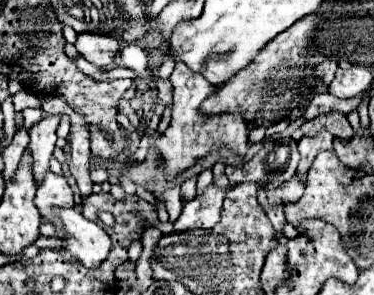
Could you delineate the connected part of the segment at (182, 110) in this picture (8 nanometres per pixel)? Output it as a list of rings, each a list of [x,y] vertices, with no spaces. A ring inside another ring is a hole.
[[[183,61],[175,65],[171,73],[173,83],[173,115],[165,133],[157,139],[157,149],[165,161],[167,177],[175,177],[183,169],[191,167],[197,159],[213,153],[215,149],[229,145],[237,155],[245,155],[249,147],[249,125],[243,113],[201,113],[201,103],[215,91],[215,85],[205,81],[201,73],[193,73]]]

